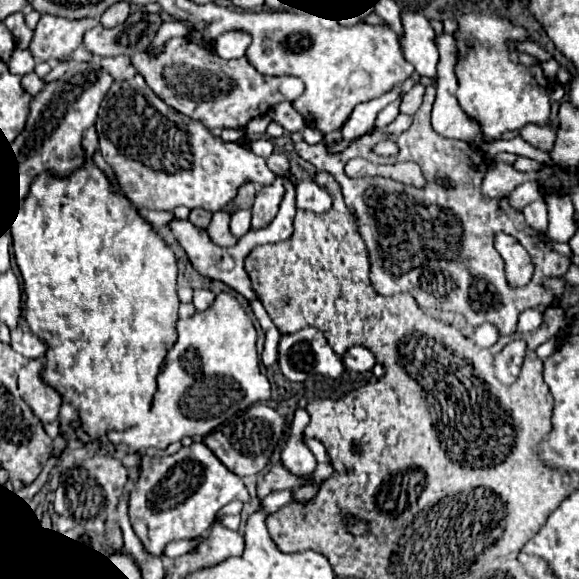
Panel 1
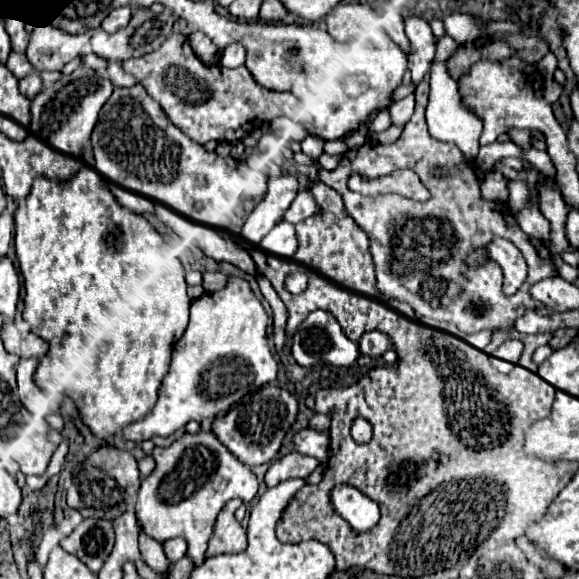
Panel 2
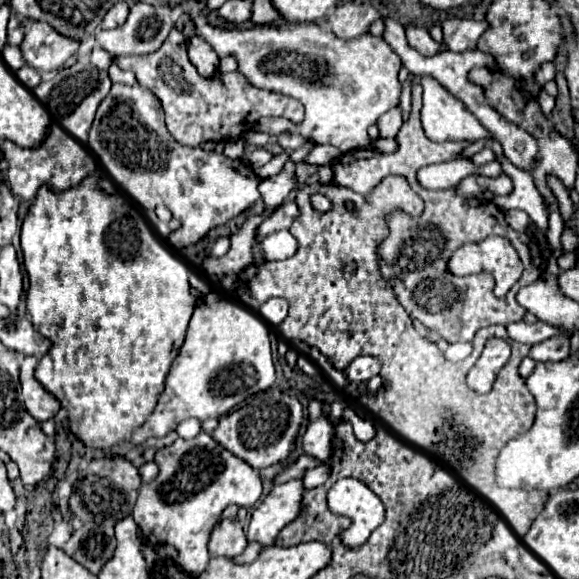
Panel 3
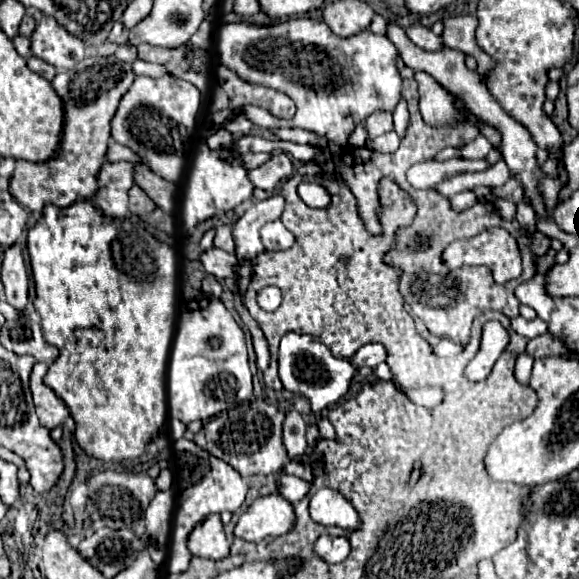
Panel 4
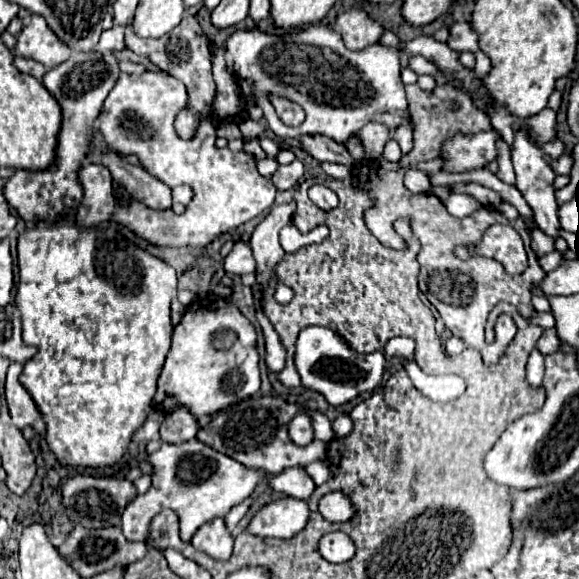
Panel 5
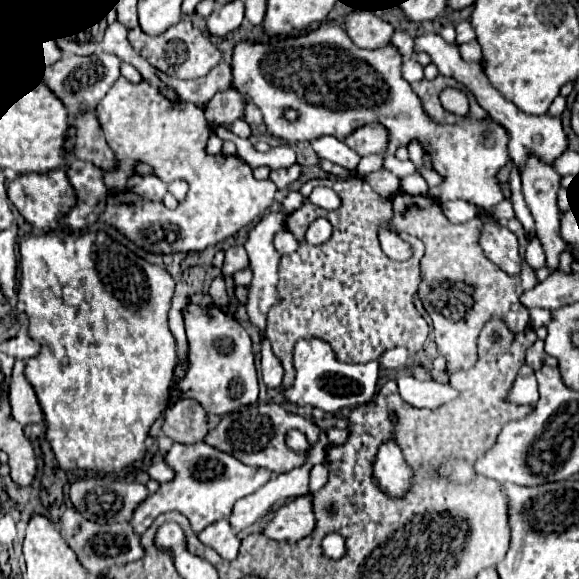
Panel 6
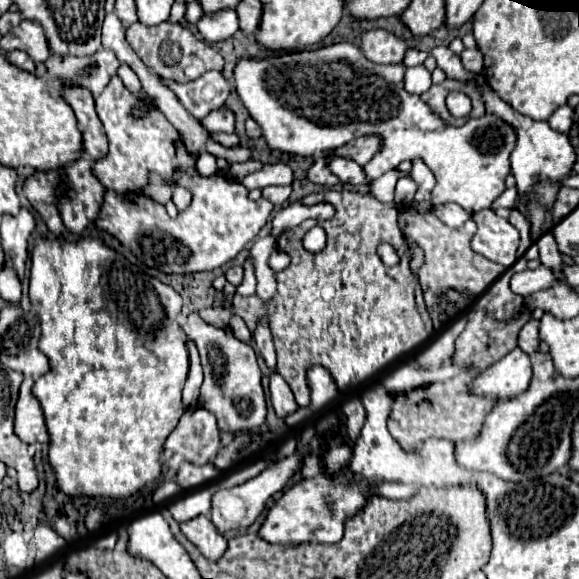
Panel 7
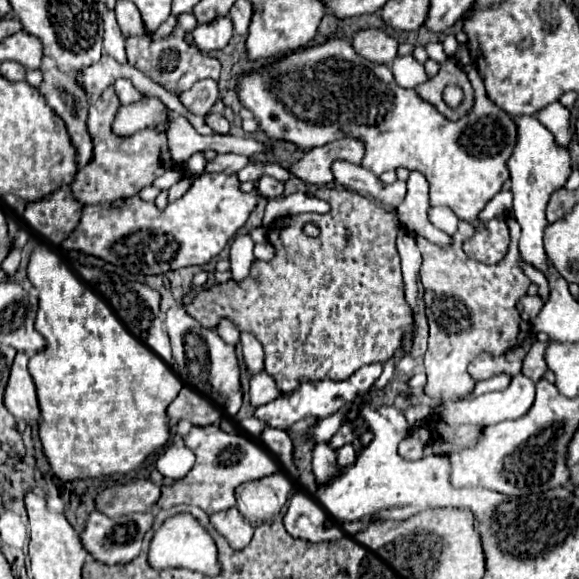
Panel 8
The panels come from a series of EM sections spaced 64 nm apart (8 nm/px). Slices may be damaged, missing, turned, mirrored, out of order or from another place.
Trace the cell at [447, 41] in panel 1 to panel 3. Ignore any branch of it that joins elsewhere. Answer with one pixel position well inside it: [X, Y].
[444, 119]

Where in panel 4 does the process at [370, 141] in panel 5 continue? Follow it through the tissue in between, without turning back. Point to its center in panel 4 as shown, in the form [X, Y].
[381, 122]

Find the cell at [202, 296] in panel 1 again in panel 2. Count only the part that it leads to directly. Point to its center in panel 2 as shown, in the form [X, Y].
[212, 282]

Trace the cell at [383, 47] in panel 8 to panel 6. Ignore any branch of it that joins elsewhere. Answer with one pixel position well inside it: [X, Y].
[368, 32]

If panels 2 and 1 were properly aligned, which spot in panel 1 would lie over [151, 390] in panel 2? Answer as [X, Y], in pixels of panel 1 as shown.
[142, 403]

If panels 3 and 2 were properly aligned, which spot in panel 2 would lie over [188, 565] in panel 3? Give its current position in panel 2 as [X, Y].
[189, 561]

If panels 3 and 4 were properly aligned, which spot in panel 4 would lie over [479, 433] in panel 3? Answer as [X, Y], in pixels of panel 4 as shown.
[482, 422]

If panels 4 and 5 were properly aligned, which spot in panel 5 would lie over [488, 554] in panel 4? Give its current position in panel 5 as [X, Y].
[491, 560]

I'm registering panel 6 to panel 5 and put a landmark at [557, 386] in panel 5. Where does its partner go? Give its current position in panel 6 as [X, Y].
[550, 394]

